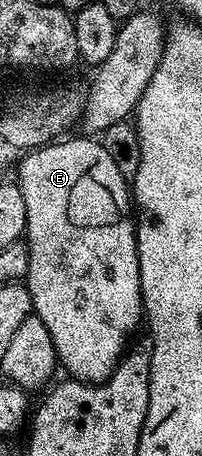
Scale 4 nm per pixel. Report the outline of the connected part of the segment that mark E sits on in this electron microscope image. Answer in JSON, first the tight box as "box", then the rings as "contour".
{"box":[18,135,144,383],"contour":[[[75,135],[69,141],[67,139],[57,140],[25,152],[20,161],[20,178],[18,184],[22,191],[22,199],[26,199],[26,240],[28,243],[28,254],[30,263],[28,264],[28,276],[26,284],[28,294],[32,300],[33,314],[46,323],[46,331],[54,339],[54,351],[57,362],[65,369],[69,378],[86,381],[89,383],[99,383],[116,370],[116,365],[120,358],[124,356],[129,348],[128,336],[136,329],[136,324],[141,324],[144,317],[144,300],[140,290],[140,264],[138,263],[138,251],[136,250],[136,223],[134,220],[134,201],[130,196],[130,181],[120,170],[118,162],[112,158],[112,153],[104,145],[99,145],[99,140],[88,135]]]}

